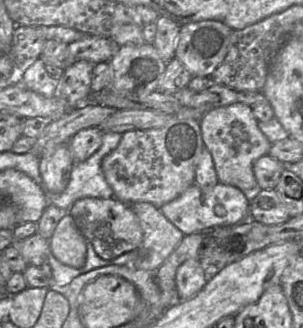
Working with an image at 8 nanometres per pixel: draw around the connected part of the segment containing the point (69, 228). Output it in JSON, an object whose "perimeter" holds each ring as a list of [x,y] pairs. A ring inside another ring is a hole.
{"perimeter":[[[66,212],[49,239],[49,248],[51,254],[61,263],[81,268],[86,262],[86,242],[72,216]]]}

